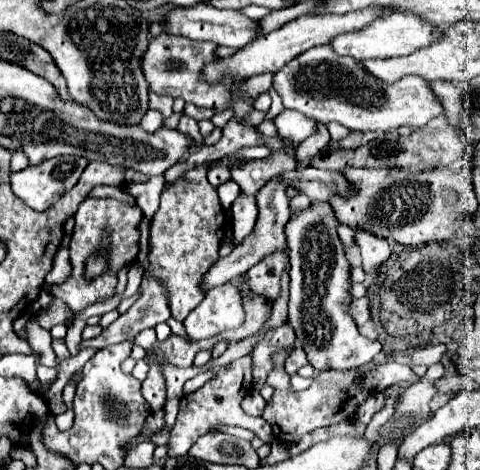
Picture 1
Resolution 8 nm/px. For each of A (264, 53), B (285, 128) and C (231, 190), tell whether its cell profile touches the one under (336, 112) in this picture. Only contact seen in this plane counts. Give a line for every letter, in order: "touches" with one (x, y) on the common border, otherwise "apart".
A: touches (301, 54)
B: touches (301, 113)
C: apart

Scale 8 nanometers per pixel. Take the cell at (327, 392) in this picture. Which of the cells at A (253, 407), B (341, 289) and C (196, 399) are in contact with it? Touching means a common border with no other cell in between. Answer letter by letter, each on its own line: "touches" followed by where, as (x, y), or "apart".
A: touches (263, 410)
B: touches (349, 369)
C: touches (270, 426)

